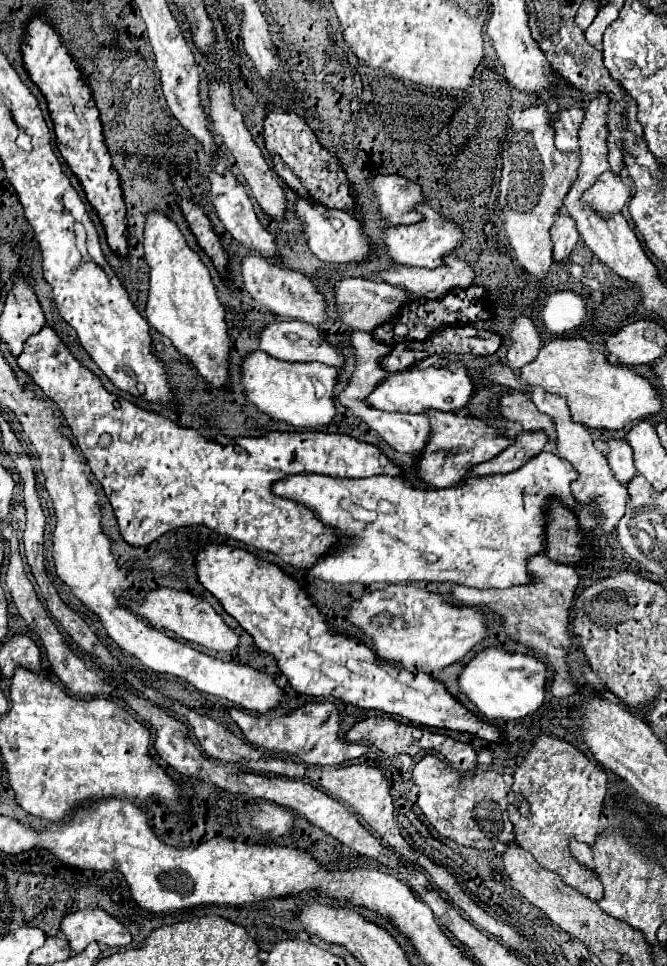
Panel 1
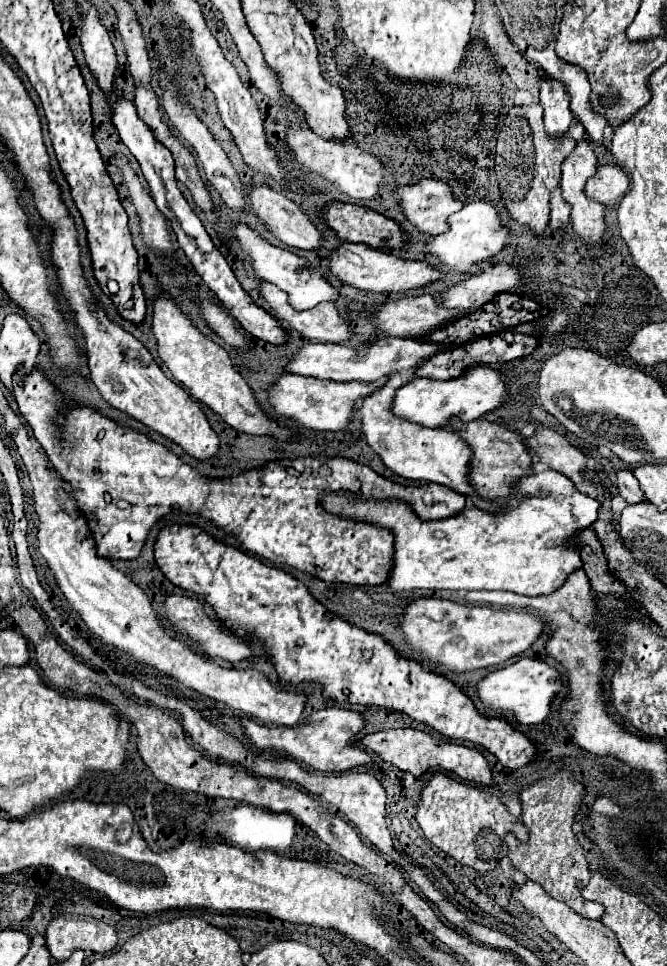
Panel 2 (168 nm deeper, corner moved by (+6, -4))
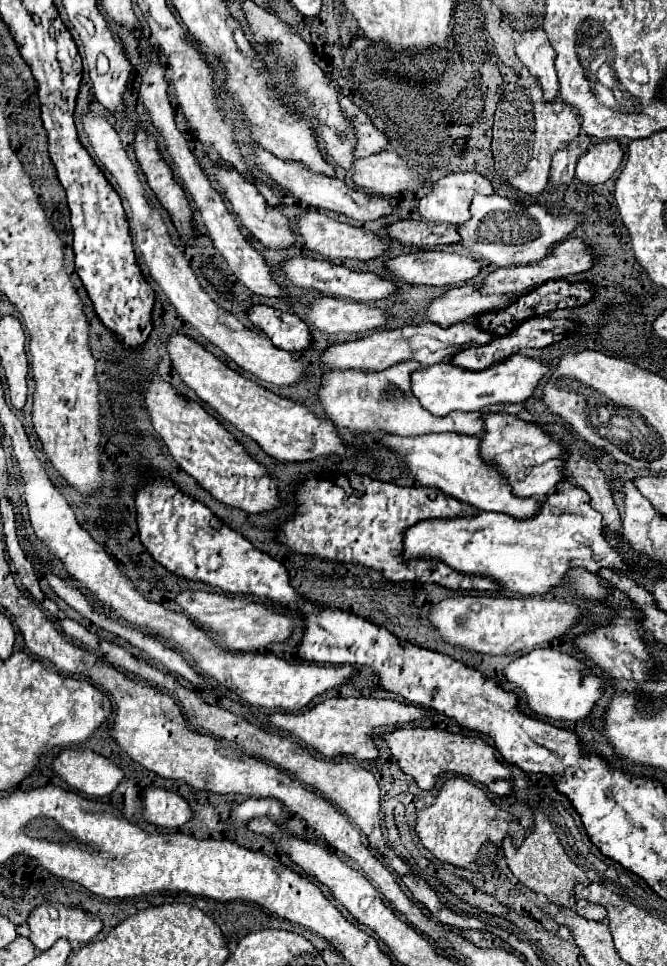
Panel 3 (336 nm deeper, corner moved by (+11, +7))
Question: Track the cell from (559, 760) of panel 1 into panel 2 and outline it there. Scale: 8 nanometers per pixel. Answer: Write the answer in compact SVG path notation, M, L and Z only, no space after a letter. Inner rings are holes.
M569 770L549 778L541 780L521 792L521 804L523 804L523 824L529 830L529 842L519 842L513 834L505 836L505 844L509 846L509 860L513 866L523 872L529 880L541 884L555 900L565 902L571 910L581 914L589 920L601 920L603 906L599 902L587 902L581 898L577 884L587 882L591 878L587 860L583 856L583 848L575 840L571 826L573 818L579 810L583 798L583 786L573 780L573 774Z

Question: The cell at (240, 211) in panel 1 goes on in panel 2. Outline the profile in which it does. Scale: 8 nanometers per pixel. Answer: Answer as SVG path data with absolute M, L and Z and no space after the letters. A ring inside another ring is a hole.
M231 224L233 226L233 236L239 240L241 248L251 256L253 260L253 268L255 268L255 274L271 284L275 284L277 288L281 288L283 292L289 294L289 302L297 308L297 310L307 310L307 308L313 308L315 304L319 302L325 302L325 300L337 300L339 298L339 290L333 288L327 278L321 274L321 270L317 268L311 268L307 266L305 258L289 252L289 250L283 250L283 248L277 248L277 246L271 246L269 242L265 242L255 230L251 230L249 226L245 224Z

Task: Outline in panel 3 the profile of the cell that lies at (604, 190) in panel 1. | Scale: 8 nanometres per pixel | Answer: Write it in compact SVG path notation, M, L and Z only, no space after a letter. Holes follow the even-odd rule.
M604 141L600 145L592 145L586 155L582 155L576 163L576 177L586 185L606 183L622 165L624 153L618 141Z

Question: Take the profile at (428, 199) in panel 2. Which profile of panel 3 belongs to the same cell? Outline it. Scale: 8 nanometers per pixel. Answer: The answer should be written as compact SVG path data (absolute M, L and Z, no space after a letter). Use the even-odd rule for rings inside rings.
M452 173L444 175L436 183L430 183L430 191L420 197L418 213L426 221L462 225L470 217L470 201L474 195L492 195L490 181L478 173Z

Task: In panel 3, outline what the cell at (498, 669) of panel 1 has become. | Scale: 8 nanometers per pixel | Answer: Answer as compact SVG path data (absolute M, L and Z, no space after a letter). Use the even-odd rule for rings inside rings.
M534 649L526 655L520 655L506 665L502 675L526 695L528 707L536 715L552 721L584 719L602 695L602 681L594 675L588 675L574 657L556 649Z

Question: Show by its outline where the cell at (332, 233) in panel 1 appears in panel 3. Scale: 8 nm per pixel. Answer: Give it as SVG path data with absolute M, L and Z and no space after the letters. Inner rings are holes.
M416 251L404 253L384 261L388 273L396 279L416 285L458 285L478 275L480 265L468 257L458 253L444 253L444 251Z

